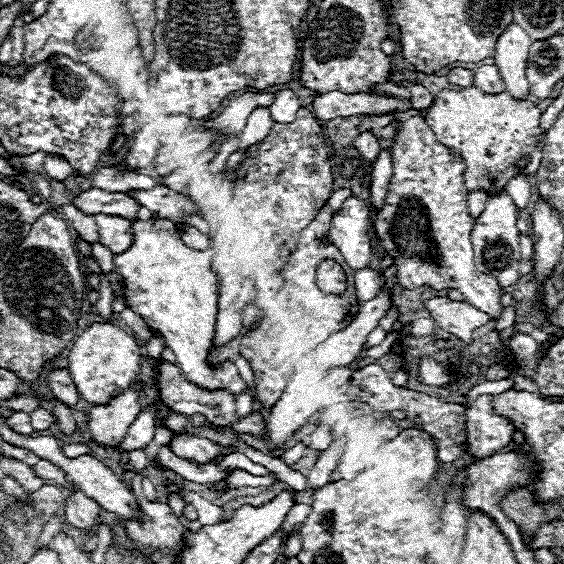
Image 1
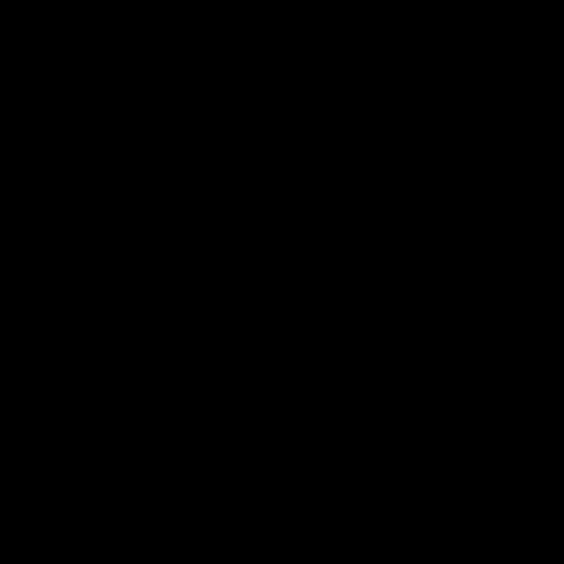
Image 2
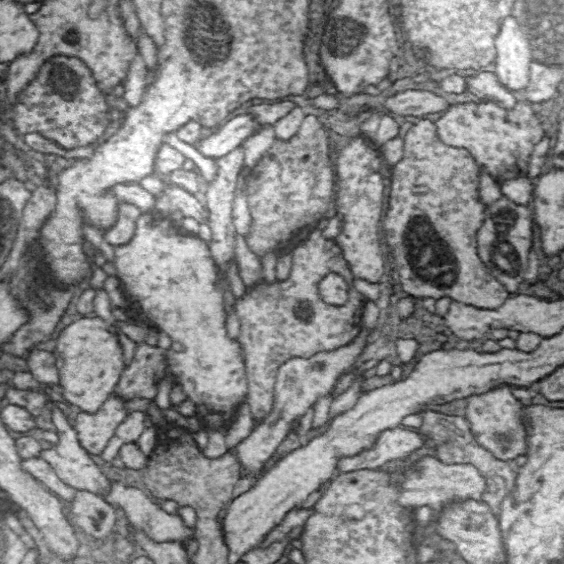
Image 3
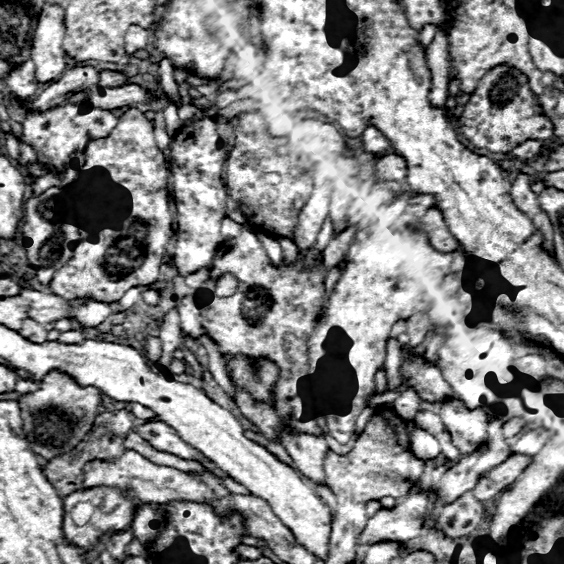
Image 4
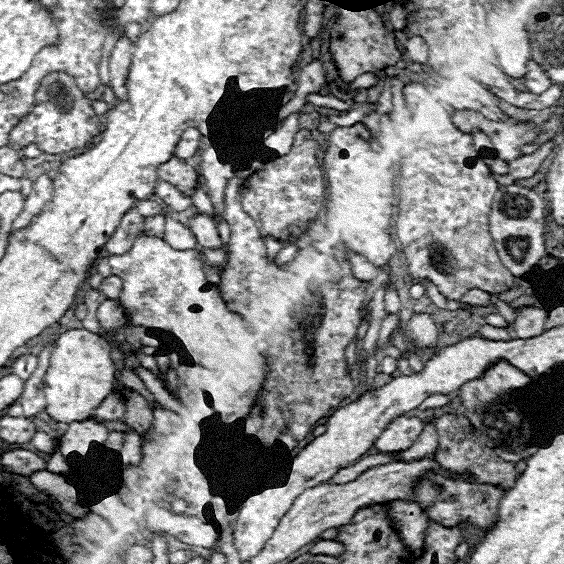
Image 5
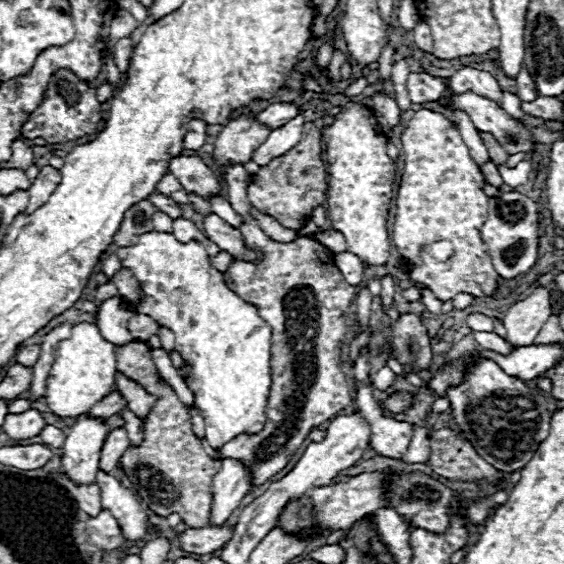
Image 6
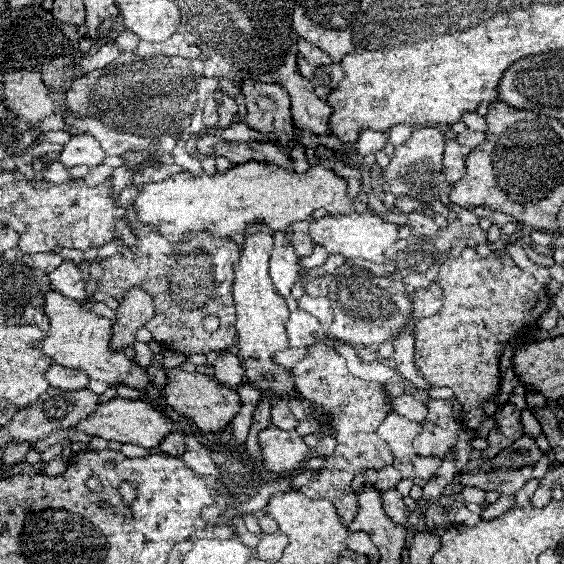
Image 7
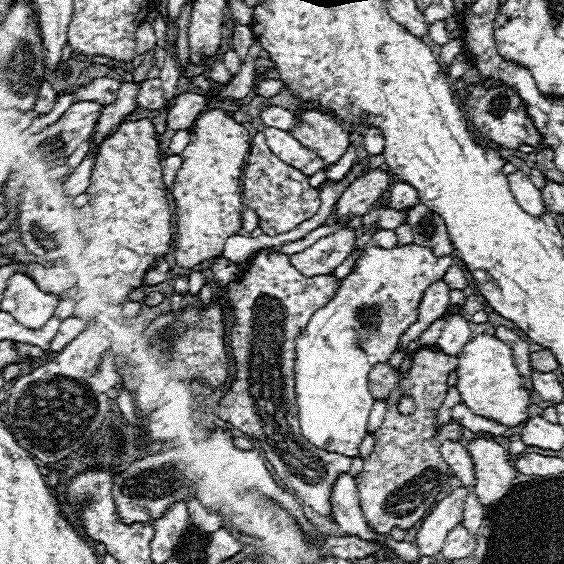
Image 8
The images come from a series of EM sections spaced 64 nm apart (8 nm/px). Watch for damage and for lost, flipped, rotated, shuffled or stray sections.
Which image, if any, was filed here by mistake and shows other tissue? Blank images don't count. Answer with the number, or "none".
7

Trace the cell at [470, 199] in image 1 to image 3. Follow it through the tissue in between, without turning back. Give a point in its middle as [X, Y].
[490, 192]

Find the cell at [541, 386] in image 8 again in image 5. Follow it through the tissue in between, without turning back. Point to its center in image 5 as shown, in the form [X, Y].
[8, 390]

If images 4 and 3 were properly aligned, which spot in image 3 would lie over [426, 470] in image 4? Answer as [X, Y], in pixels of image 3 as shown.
[132, 476]

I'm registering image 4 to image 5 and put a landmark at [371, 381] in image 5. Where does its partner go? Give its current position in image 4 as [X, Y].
[193, 383]

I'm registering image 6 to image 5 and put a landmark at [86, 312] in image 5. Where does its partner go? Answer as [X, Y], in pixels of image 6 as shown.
[92, 304]

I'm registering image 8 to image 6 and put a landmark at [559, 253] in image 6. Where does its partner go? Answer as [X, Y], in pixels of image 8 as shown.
[0, 244]

